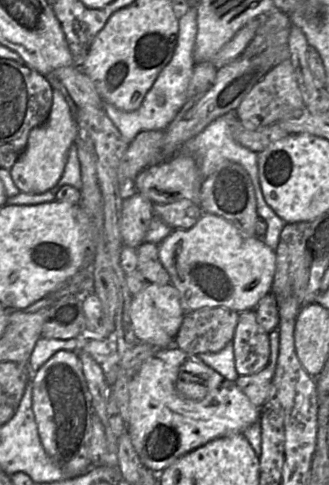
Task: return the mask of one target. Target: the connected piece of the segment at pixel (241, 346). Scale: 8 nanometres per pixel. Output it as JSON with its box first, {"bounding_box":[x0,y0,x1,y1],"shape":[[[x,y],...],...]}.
{"bounding_box":[232,309,269,375],"shape":[[[255,309],[239,313],[232,343],[239,375],[257,373],[269,363],[269,333],[258,323]]]}

